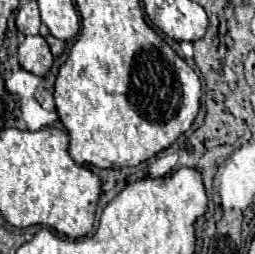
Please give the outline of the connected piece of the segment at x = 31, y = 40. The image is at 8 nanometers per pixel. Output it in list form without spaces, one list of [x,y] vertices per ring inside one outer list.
[[[28,36],[20,46],[18,46],[18,60],[20,66],[36,76],[44,76],[50,66],[52,66],[52,54],[42,36]]]

